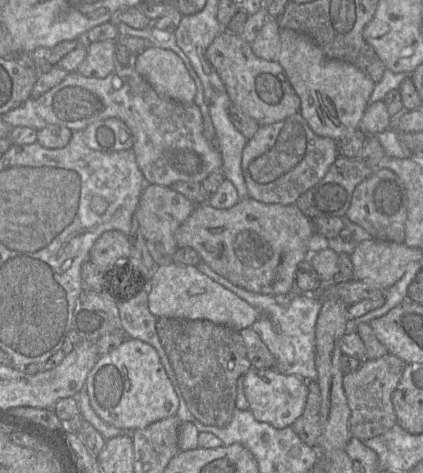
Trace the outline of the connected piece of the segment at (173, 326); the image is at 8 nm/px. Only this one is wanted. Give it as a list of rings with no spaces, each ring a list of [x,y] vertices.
[[[157,318],[156,331],[190,413],[202,424],[224,428],[236,408],[236,382],[251,367],[239,331],[209,320]]]

